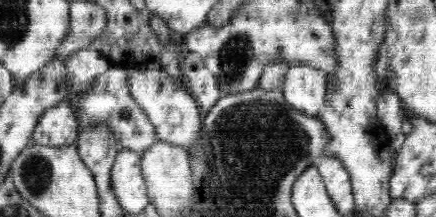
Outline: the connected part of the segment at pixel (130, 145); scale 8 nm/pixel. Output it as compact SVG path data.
M112 64L99 76L91 88L84 96L72 96L72 106L77 114L77 124L79 130L83 130L87 125L105 123L111 131L115 132L115 139L123 149L133 149L133 151L147 150L155 142L159 142L159 135L155 127L149 121L147 113L143 111L141 105L133 99L129 93L129 73L127 68L120 64Z

